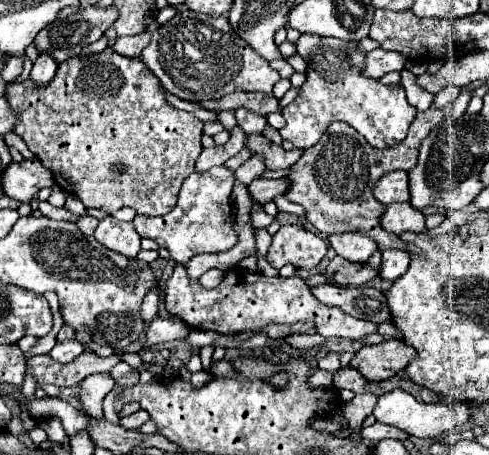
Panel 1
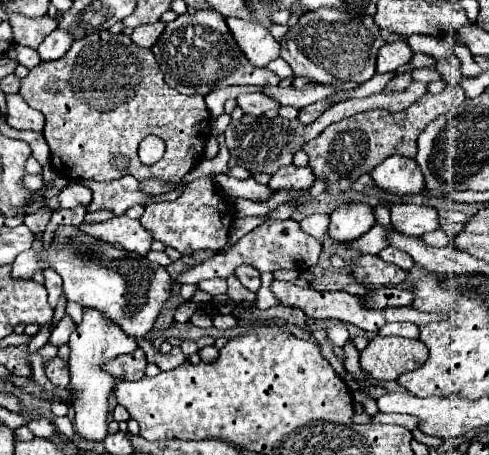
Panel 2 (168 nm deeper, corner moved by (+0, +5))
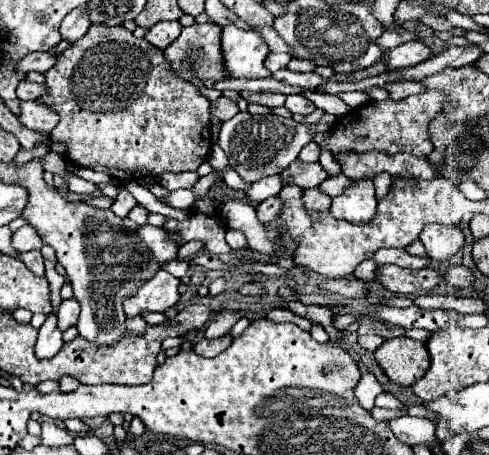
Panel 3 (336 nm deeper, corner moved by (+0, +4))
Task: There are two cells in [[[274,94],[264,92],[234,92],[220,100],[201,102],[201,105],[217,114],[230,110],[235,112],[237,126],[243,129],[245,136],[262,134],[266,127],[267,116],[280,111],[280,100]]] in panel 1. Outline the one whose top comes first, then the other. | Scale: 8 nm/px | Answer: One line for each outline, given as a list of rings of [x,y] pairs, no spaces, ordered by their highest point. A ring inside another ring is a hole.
[[[242,91],[234,92],[220,100],[201,102],[201,105],[217,114],[225,110],[235,112],[236,108],[244,107],[249,111],[267,116],[270,113],[273,114],[275,111],[280,111],[280,100],[274,96],[274,94],[264,92]]]
[[[240,107],[235,109],[237,126],[243,129],[245,136],[251,134],[262,134],[266,127],[267,118],[260,113],[249,111],[247,108]]]

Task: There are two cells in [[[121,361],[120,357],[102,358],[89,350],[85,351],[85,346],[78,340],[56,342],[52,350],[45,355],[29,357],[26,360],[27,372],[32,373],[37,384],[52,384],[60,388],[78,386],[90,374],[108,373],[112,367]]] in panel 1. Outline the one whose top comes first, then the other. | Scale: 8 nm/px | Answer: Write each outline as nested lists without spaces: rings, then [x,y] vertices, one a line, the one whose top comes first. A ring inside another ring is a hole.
[[[72,339],[70,341],[62,341],[61,343],[56,342],[56,345],[47,354],[57,363],[70,363],[70,361],[79,357],[84,350],[85,346],[82,346],[82,343]]]
[[[89,350],[70,363],[57,363],[50,355],[38,355],[26,360],[27,372],[32,373],[37,384],[52,384],[60,388],[78,386],[90,374],[108,373],[121,361],[120,357],[102,358]]]

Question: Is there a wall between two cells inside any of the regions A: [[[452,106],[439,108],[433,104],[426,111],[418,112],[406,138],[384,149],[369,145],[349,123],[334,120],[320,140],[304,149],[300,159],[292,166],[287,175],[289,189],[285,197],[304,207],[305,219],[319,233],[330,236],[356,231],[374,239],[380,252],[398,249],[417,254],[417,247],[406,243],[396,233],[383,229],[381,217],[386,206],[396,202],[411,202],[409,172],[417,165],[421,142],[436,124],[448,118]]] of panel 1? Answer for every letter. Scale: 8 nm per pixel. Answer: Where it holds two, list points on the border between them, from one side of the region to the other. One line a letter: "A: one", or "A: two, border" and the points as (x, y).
A: two, border (409, 171), (403, 169), (389, 170), (373, 185), (371, 188), (372, 194), (386, 205)

